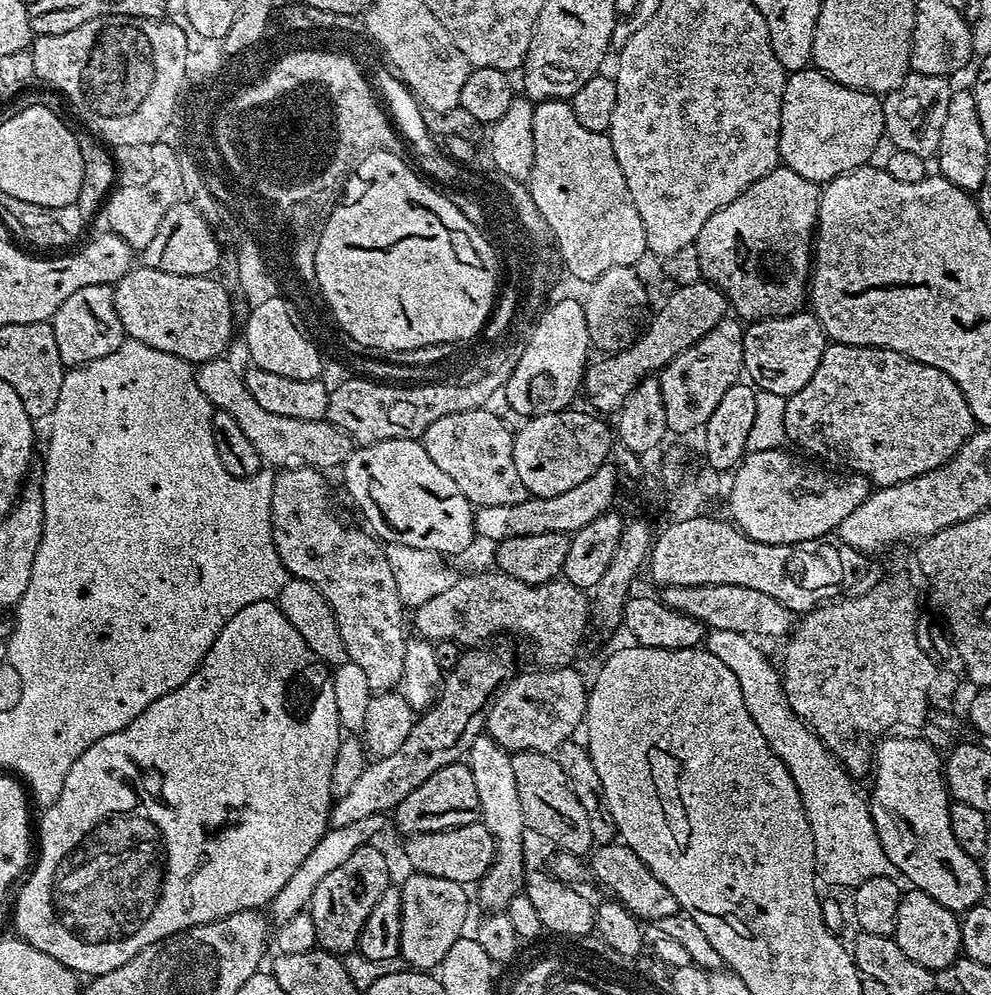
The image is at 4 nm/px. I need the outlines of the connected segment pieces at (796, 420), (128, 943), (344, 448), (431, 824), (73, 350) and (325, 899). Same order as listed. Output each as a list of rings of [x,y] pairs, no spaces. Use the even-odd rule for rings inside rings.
[[[829,343],[810,382],[787,397],[787,402],[786,434],[791,443],[833,460],[833,465],[843,466],[848,472],[859,472],[876,486],[906,482],[940,468],[974,431],[970,406],[947,374],[889,348]]]
[[[259,600],[250,602],[250,606],[242,606],[242,610],[238,610],[238,614],[231,616],[222,626],[208,652],[200,659],[200,665],[193,670],[190,678],[186,678],[186,682],[182,682],[182,686],[150,702],[150,706],[146,706],[146,710],[130,722],[130,726],[114,734],[106,734],[106,738],[98,738],[98,742],[94,742],[94,746],[87,748],[82,758],[70,766],[70,774],[66,774],[58,802],[43,809],[41,815],[44,817],[40,820],[40,857],[37,860],[35,857],[34,867],[19,885],[16,908],[14,904],[15,935],[42,950],[42,954],[50,954],[50,958],[62,962],[62,966],[72,972],[85,972],[86,977],[93,978],[117,970],[140,951],[167,936],[221,920],[235,912],[251,908],[260,910],[271,905],[278,890],[286,886],[294,870],[302,866],[306,854],[318,846],[322,834],[329,829],[328,816],[334,803],[331,776],[342,739],[332,675],[329,665],[319,660],[310,646],[306,646],[302,634],[286,622],[286,614],[282,614],[279,603]]]
[[[228,358],[207,360],[195,369],[196,385],[202,394],[206,394],[213,409],[230,414],[234,422],[250,438],[254,450],[258,450],[261,461],[276,470],[286,468],[328,468],[339,469],[348,456],[354,451],[354,441],[338,426],[334,426],[327,418],[322,420],[303,420],[302,418],[282,418],[280,414],[270,414],[262,410],[258,402],[254,402],[254,394],[246,390],[244,377]]]
[[[457,762],[442,766],[418,790],[406,794],[402,802],[394,809],[396,824],[404,831],[404,834],[418,832],[441,832],[458,826],[475,824],[480,820],[480,804],[477,787],[474,786],[474,774],[467,763]]]
[[[111,284],[82,286],[82,290],[74,290],[74,294],[70,294],[52,315],[54,342],[58,342],[58,355],[62,357],[65,369],[80,368],[98,358],[106,358],[106,354],[114,354],[114,350],[124,344],[124,327],[114,306],[112,289]]]
[[[375,843],[362,845],[342,866],[326,874],[326,878],[318,882],[318,890],[314,890],[306,909],[313,918],[317,945],[336,957],[351,953],[359,945],[362,926],[366,926],[370,910],[378,906],[378,898],[382,898],[390,886],[388,860],[376,847]]]

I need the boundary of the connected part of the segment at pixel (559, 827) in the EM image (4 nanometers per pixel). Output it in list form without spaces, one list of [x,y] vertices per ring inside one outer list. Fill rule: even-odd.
[[[518,752],[512,756],[514,777],[517,782],[518,797],[522,806],[524,823],[544,840],[553,844],[553,849],[569,852],[584,858],[593,851],[590,834],[590,818],[582,810],[582,802],[568,785],[562,766],[558,766],[555,755],[547,752]]]

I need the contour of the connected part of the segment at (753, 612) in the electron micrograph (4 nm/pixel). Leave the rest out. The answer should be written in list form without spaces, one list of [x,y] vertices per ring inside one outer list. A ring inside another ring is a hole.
[[[698,586],[697,588],[666,588],[662,599],[667,608],[678,610],[695,620],[701,620],[708,630],[738,630],[753,638],[760,636],[780,636],[784,638],[794,627],[794,613],[782,602],[750,590],[750,586]]]

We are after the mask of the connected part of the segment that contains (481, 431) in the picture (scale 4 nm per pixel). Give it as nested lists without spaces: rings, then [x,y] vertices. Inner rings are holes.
[[[487,407],[474,410],[462,410],[458,414],[446,414],[446,418],[438,418],[423,434],[422,443],[426,454],[450,478],[454,478],[458,490],[466,494],[466,498],[476,508],[486,506],[514,506],[528,499],[530,493],[522,486],[522,478],[518,478],[518,469],[514,466],[514,446],[512,445],[513,429],[507,428]]]

